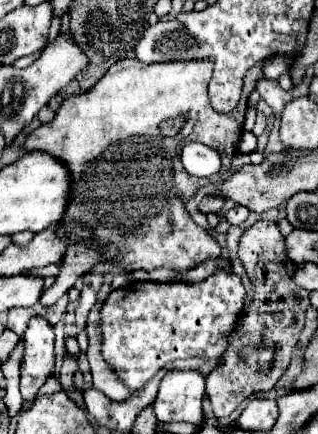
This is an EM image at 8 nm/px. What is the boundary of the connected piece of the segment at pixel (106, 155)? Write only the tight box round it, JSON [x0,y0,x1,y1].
[26,59,264,281]

